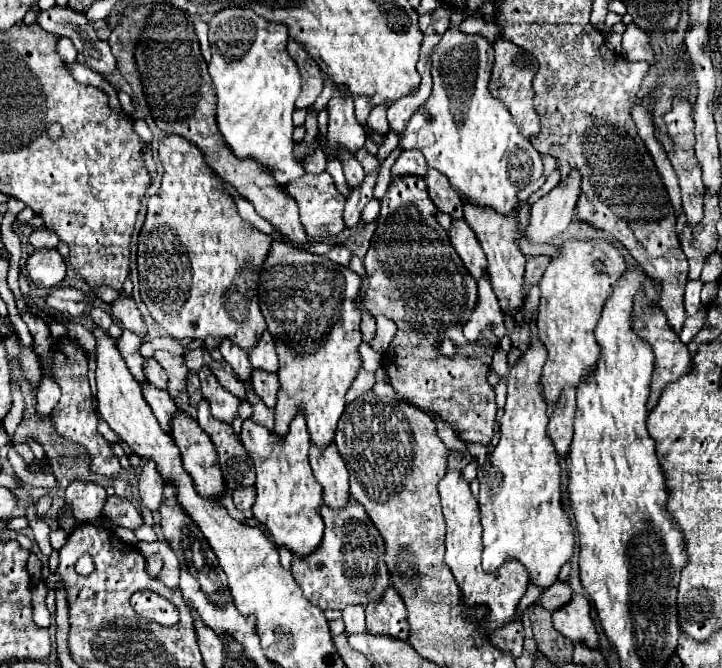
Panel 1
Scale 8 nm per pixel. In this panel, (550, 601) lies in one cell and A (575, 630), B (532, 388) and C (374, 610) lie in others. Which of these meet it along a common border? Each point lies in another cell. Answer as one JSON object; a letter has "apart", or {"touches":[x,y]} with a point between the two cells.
{"A":{"touches":[565,605]},"B":{"touches":[550,585]},"C":"apart"}

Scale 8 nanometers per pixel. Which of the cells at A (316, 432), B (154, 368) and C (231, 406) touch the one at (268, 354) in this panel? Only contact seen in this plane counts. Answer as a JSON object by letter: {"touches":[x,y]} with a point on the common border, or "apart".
{"A":{"touches":[275,349]},"B":"apart","C":"apart"}

